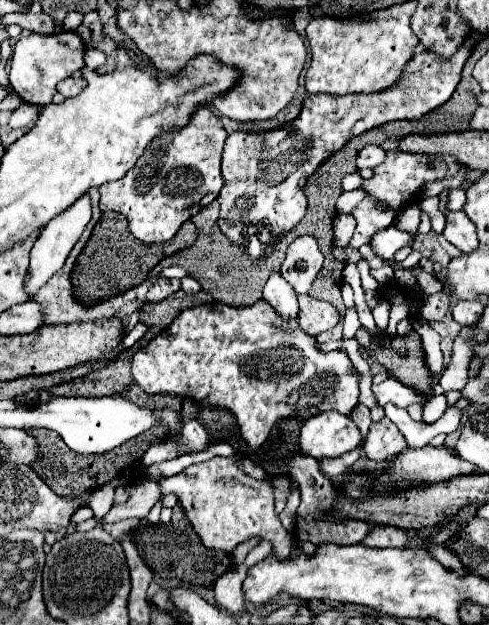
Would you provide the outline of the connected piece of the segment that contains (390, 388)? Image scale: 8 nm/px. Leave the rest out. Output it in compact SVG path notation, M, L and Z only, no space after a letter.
M388 378L386 382L382 382L378 386L372 386L372 390L374 390L374 396L376 396L380 406L386 406L388 402L392 402L392 404L396 404L400 408L408 408L412 404L424 406L430 400L430 396L420 394L418 390L412 390L410 386L398 382L394 378Z

